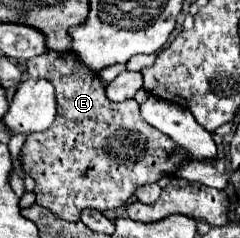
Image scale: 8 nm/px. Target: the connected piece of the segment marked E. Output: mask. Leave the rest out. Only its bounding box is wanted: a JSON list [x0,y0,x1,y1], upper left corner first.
[22,51,188,221]

